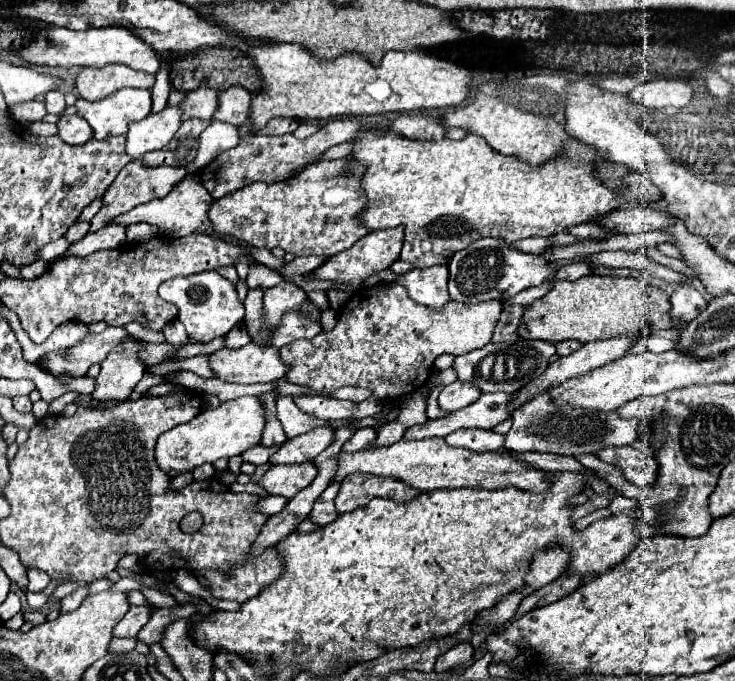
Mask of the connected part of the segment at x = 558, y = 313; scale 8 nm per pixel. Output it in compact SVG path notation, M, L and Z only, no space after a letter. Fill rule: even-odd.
M585 275L575 283L555 281L545 297L527 305L523 311L523 323L519 325L519 337L551 343L565 339L587 343L603 337L627 335L639 331L643 325L649 325L655 331L665 331L677 325L677 321L669 317L669 309L671 303L667 293L643 283L641 279Z

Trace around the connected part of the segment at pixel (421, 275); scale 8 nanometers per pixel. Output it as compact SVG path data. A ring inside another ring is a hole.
M445 265L435 267L415 267L413 271L399 275L397 283L405 285L409 297L431 309L441 309L449 301L447 291L449 269Z

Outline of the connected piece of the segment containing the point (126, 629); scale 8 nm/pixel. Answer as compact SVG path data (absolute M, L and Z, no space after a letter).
M131 607L127 615L117 623L113 635L115 637L135 637L139 629L149 621L149 609L147 607Z

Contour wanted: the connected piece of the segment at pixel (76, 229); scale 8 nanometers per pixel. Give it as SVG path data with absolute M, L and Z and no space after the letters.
M78 220L75 222L75 224L69 227L64 237L70 243L77 242L81 240L88 233L89 227L90 227L90 224L88 222Z

